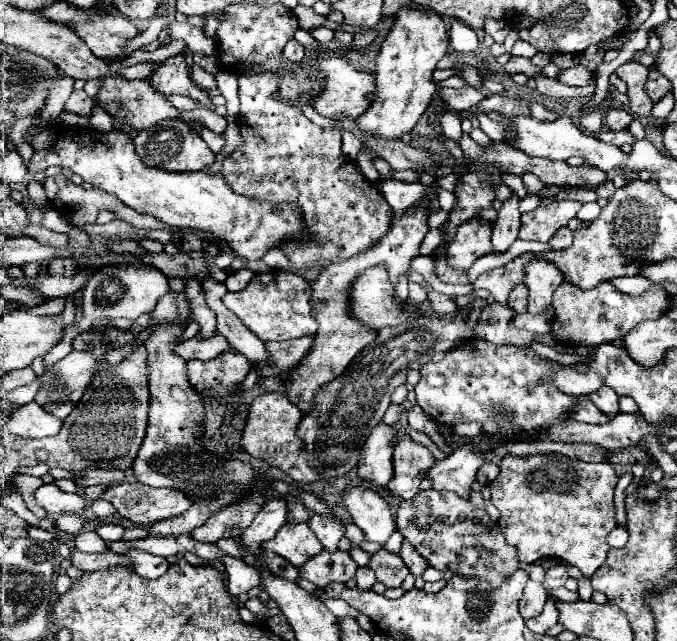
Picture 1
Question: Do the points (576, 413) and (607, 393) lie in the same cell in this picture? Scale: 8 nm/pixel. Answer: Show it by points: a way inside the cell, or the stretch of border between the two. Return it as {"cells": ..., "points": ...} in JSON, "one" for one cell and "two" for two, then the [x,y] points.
{"cells":"two","points":[[588,401],[591,401],[593,404],[595,404],[595,406],[597,406],[597,408],[599,408],[601,412],[604,412],[610,419]]}

